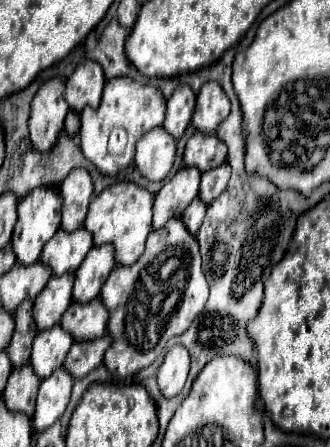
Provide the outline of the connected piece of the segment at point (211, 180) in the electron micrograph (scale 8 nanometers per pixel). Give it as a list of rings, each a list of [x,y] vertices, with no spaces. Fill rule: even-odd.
[[[226,162],[222,166],[218,166],[218,168],[206,170],[202,174],[202,180],[200,180],[200,192],[198,192],[198,196],[206,204],[210,204],[216,196],[220,196],[220,192],[224,192],[228,180],[230,180],[230,166]]]

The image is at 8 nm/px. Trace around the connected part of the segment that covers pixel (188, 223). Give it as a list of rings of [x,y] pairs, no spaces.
[[[194,198],[190,202],[190,206],[182,214],[182,222],[184,222],[184,226],[186,226],[186,230],[190,234],[196,234],[198,232],[200,224],[204,220],[204,214],[206,214],[206,204],[200,198]]]

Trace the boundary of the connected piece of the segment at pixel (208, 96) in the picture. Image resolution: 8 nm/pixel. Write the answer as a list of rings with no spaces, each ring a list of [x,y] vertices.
[[[206,82],[196,98],[196,110],[192,116],[192,126],[200,132],[212,134],[216,126],[228,116],[230,100],[224,94],[222,86],[218,82]]]

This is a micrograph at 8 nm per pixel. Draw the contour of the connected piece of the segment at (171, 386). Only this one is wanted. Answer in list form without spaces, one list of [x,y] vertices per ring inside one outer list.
[[[172,346],[158,370],[158,388],[162,392],[162,396],[172,398],[176,396],[186,382],[188,376],[188,368],[190,368],[190,356],[186,348],[180,346]]]

